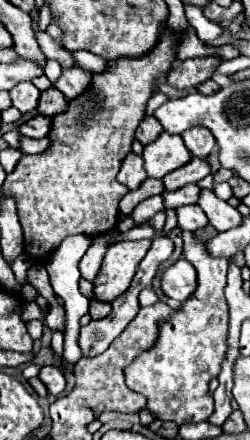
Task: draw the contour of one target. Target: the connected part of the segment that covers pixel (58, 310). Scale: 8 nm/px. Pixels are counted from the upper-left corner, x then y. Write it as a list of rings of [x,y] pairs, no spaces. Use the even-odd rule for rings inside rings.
[[[54,305],[54,309],[52,309],[50,317],[46,317],[46,319],[44,319],[44,323],[46,323],[52,331],[54,331],[54,329],[64,331],[64,307]]]

